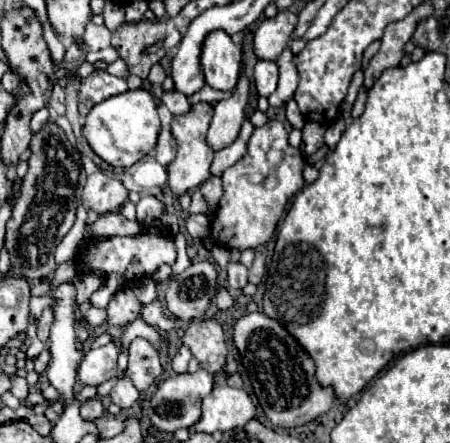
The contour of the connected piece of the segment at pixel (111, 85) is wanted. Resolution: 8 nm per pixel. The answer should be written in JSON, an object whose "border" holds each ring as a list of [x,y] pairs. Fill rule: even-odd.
{"border":[[[102,70],[92,72],[88,78],[82,80],[80,86],[80,106],[78,106],[80,116],[86,116],[92,110],[92,106],[100,104],[102,100],[122,94],[126,90],[128,90],[128,82],[124,78],[116,78]]]}

